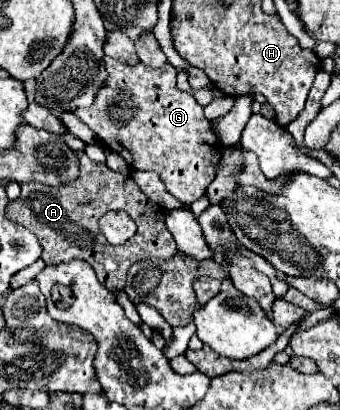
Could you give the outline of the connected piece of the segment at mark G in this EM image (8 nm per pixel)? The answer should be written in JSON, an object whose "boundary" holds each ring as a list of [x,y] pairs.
{"boundary":[[[105,57],[105,69],[109,81],[97,91],[95,103],[71,113],[89,125],[103,147],[119,153],[129,167],[159,173],[167,191],[181,203],[197,201],[215,179],[223,145],[203,115],[203,107],[175,87],[177,69],[173,65],[161,69],[143,63],[125,65],[111,57]]]}

